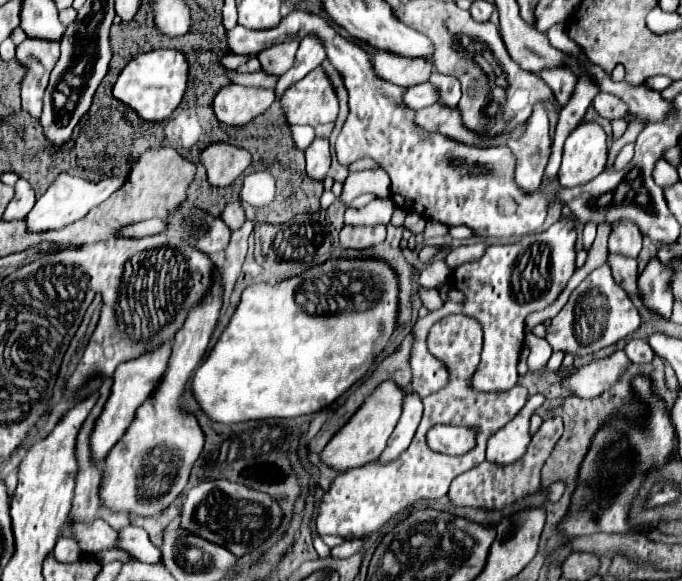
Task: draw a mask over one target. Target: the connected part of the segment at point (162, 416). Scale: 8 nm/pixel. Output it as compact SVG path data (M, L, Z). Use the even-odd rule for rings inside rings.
M218 268L214 274L214 286L210 288L210 294L202 300L200 306L190 310L182 330L176 334L176 338L172 342L172 356L168 360L168 370L166 370L162 382L158 384L154 394L150 394L150 398L136 410L136 416L134 416L132 424L128 426L126 434L110 450L110 454L104 460L106 468L102 470L102 482L100 482L102 508L108 508L110 512L124 512L124 514L134 514L134 516L154 516L156 512L166 510L180 496L180 492L188 486L194 462L200 458L202 448L204 448L204 432L202 432L196 416L190 414L188 410L184 410L180 402L182 402L186 382L190 380L194 368L202 362L202 358L206 354L212 330L218 320L220 306L222 306L222 282L220 282L220 268Z

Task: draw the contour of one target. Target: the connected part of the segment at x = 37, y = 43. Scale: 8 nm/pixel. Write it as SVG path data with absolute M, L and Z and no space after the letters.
M26 38L18 44L16 58L28 68L22 82L22 110L26 110L34 120L40 120L42 96L48 86L48 76L60 58L60 44L40 38Z

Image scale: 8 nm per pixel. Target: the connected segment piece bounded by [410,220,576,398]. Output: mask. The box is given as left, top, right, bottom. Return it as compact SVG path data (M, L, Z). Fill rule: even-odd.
M560 220L552 224L548 230L538 232L538 238L522 238L514 244L494 244L488 246L486 254L470 264L462 264L454 270L452 284L462 288L466 294L464 304L448 302L440 310L430 312L424 320L418 320L412 328L416 334L416 342L412 346L410 366L412 366L412 384L410 388L420 396L428 396L438 392L446 382L450 382L448 366L442 364L440 358L432 356L426 338L430 326L444 318L446 314L470 314L470 318L478 318L484 330L484 346L480 364L470 380L470 388L478 392L500 392L510 390L518 382L518 358L524 346L524 320L530 312L546 308L558 294L564 290L576 268L576 252L574 252L576 232L572 220Z

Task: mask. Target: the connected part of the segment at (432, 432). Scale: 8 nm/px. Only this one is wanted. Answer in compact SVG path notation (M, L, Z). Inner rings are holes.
M432 426L426 434L426 442L434 452L464 454L474 448L474 430L466 426Z

